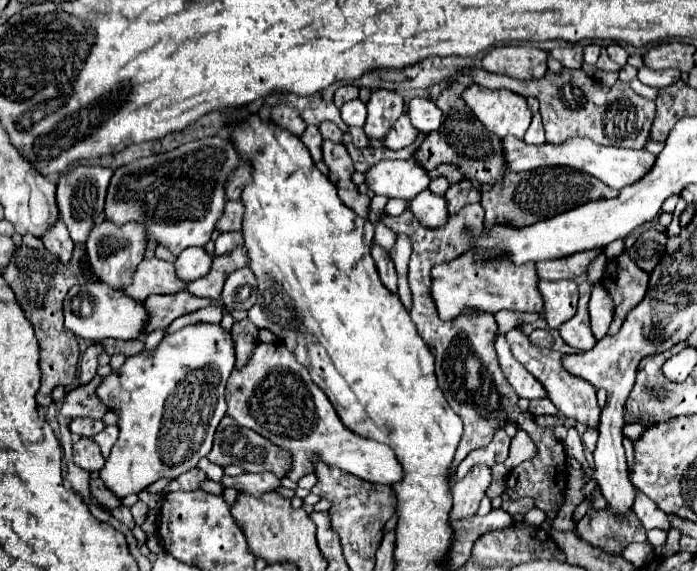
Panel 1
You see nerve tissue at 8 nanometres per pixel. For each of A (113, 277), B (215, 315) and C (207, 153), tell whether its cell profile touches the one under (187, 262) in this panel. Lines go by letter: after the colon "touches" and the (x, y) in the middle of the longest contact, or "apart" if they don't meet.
A: apart
B: apart
C: touches (190, 246)

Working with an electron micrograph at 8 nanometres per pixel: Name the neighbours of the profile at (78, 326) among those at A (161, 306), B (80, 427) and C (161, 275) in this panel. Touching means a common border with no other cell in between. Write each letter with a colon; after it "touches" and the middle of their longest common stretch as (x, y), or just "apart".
A: touches (146, 318)
B: apart
C: touches (132, 297)

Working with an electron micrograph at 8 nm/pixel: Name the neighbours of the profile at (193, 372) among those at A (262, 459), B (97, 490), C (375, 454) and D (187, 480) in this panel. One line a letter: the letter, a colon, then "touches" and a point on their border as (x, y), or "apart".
A: touches (214, 435)
B: touches (109, 489)
C: touches (224, 390)
D: touches (184, 473)

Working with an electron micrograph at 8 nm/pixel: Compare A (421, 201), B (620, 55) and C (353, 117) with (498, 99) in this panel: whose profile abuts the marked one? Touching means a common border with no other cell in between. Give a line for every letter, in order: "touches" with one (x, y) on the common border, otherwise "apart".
A: apart
B: apart
C: apart

